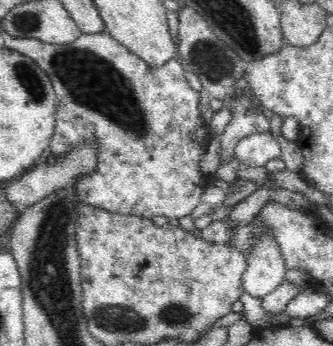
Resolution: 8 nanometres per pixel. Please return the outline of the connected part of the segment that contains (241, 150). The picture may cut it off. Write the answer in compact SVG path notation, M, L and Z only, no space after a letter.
M271 132L246 136L234 149L234 157L249 167L264 166L267 161L280 156L279 142Z

